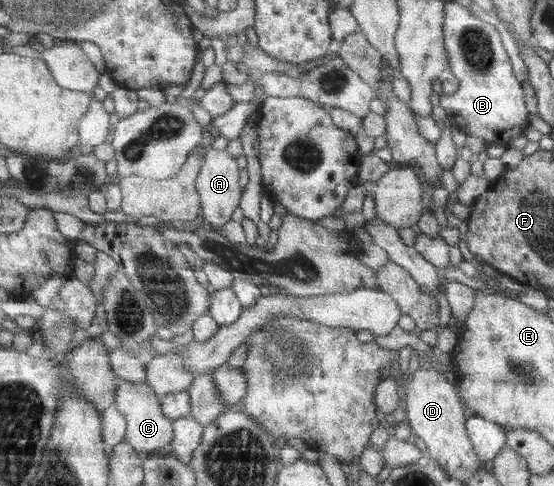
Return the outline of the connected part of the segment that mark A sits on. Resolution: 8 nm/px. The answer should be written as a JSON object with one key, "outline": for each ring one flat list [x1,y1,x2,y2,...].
{"outline":[[211,148,203,156,203,161,203,167,197,178,197,189,202,201,202,216,218,230,231,221,233,213,240,207,244,186,240,181,237,159,227,150]]}

